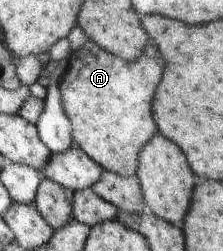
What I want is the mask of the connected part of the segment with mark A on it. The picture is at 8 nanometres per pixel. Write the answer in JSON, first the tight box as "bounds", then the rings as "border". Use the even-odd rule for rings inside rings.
{"bounds":[59,41,164,177],"border":[[[92,41],[72,51],[68,61],[69,68],[59,88],[73,127],[74,144],[102,169],[122,177],[136,176],[140,150],[158,131],[152,119],[152,97],[160,83],[164,61],[142,55],[135,62],[129,62]]]}

